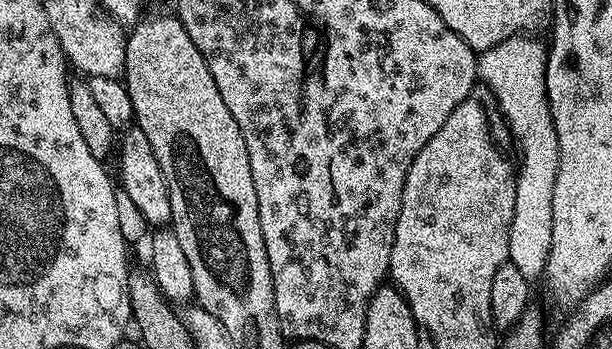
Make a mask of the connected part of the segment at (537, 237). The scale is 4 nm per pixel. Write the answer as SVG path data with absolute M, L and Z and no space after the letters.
M531 35L510 37L501 43L482 50L475 63L478 80L495 97L495 103L503 114L507 128L511 130L514 144L519 145L523 158L517 161L515 206L513 227L509 231L509 255L507 260L525 275L530 282L542 278L547 271L549 247L553 243L553 183L557 179L559 148L557 131L553 127L551 104L547 98L548 46Z

